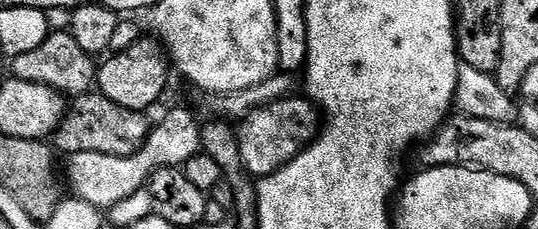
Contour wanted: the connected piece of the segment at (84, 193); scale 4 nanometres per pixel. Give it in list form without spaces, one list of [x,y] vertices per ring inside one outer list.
[[[185,108],[171,109],[154,125],[143,148],[131,156],[98,153],[77,154],[68,159],[69,182],[73,194],[102,210],[110,210],[117,202],[129,198],[146,187],[152,174],[161,168],[182,167],[202,153],[202,127],[194,114]]]

